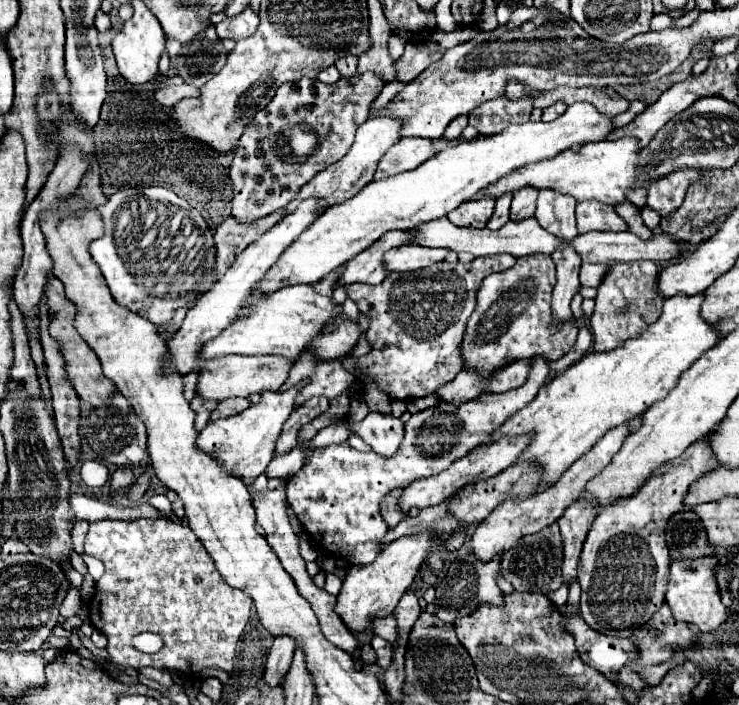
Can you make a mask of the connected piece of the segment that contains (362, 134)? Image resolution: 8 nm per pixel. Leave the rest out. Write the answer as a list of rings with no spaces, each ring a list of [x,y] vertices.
[[[375,117],[375,119],[369,119],[365,121],[359,129],[357,129],[357,135],[355,135],[355,143],[353,147],[349,149],[349,153],[333,163],[329,169],[321,171],[313,181],[309,181],[305,187],[301,187],[301,191],[297,193],[297,197],[283,209],[283,215],[289,215],[293,213],[299,203],[303,199],[309,199],[309,197],[315,197],[319,203],[317,203],[317,211],[325,211],[327,207],[333,207],[333,205],[341,205],[345,203],[347,199],[351,199],[353,195],[357,195],[361,191],[361,187],[365,187],[367,183],[373,181],[373,173],[381,161],[381,157],[385,155],[385,151],[389,147],[393,147],[397,141],[399,141],[399,123],[395,119],[389,119],[389,117]]]

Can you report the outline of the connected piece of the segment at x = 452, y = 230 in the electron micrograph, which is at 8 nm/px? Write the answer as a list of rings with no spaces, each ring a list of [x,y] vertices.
[[[439,217],[439,219],[433,219],[429,223],[417,225],[417,229],[411,229],[411,233],[413,233],[411,243],[415,243],[415,245],[423,245],[423,247],[449,247],[455,253],[469,251],[475,257],[497,255],[497,253],[509,253],[513,257],[525,257],[525,255],[535,255],[535,253],[551,255],[555,251],[555,247],[563,245],[563,241],[557,239],[555,235],[547,235],[547,231],[539,227],[537,219],[525,219],[521,223],[509,221],[505,227],[497,229],[497,231],[489,231],[489,229],[463,229],[463,227],[455,227],[447,217]]]

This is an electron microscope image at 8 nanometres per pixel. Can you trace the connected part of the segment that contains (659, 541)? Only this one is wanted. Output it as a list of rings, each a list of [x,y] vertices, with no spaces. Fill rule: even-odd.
[[[699,439],[681,457],[651,475],[651,479],[641,487],[641,493],[599,509],[577,567],[577,581],[581,585],[581,617],[591,629],[601,631],[603,635],[631,637],[635,629],[645,625],[661,609],[671,565],[665,543],[667,521],[671,515],[681,511],[689,483],[717,467],[709,439]]]

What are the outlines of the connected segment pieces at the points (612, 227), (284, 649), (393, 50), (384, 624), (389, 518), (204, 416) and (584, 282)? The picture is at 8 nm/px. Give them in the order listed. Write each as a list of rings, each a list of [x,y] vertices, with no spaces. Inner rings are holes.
[[[601,201],[577,203],[577,229],[589,231],[627,231],[627,223],[613,211],[613,207]]]
[[[289,637],[275,639],[271,653],[267,657],[267,663],[265,663],[265,675],[263,675],[265,685],[269,685],[269,687],[283,685],[287,671],[291,667],[291,661],[293,661],[293,653],[295,653],[293,639],[289,639]]]
[[[391,35],[391,39],[389,39],[389,53],[391,53],[391,57],[393,57],[395,61],[403,55],[403,49],[405,49],[407,43],[409,43],[409,39],[403,39],[403,37],[395,37],[395,35]]]
[[[393,615],[383,617],[383,619],[375,619],[373,621],[373,629],[385,641],[389,641],[389,643],[395,643],[397,641],[397,621],[395,621]]]
[[[395,489],[395,491],[391,491],[391,493],[387,495],[387,499],[381,503],[381,517],[385,519],[385,523],[387,523],[389,527],[397,525],[403,517],[407,517],[407,513],[403,513],[403,511],[397,509],[399,497],[401,497],[401,489]]]
[[[195,395],[195,399],[191,401],[191,409],[195,411],[195,429],[197,431],[205,429],[205,425],[209,423],[209,415],[211,415],[211,411],[215,407],[217,407],[215,401],[205,401],[203,397],[197,397]]]
[[[583,263],[581,267],[581,287],[597,287],[601,285],[601,279],[607,275],[611,265],[591,265],[591,263]]]

